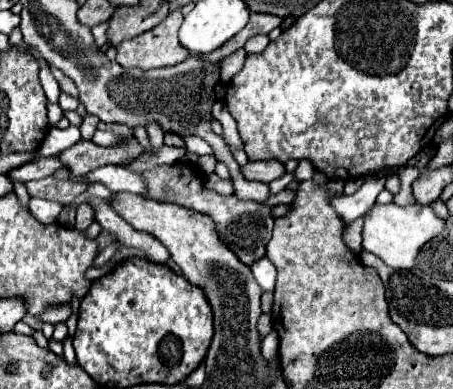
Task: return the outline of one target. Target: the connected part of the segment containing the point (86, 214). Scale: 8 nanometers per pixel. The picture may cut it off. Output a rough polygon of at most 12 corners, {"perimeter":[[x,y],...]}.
{"perimeter":[[87,203],[77,207],[77,227],[85,231],[95,219]]}

